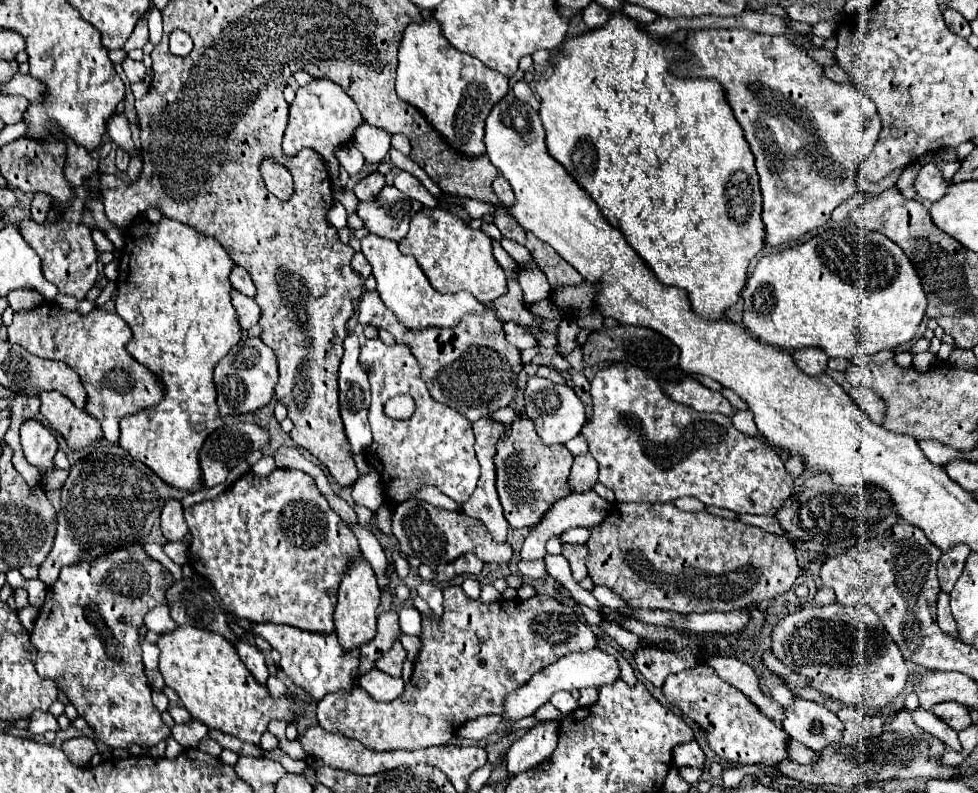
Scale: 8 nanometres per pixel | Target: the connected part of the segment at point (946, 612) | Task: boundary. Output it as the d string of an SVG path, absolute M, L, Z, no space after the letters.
M939 593L939 601L937 601L937 623L941 627L943 633L957 637L957 623L951 615L951 607L949 607L949 595L947 593Z

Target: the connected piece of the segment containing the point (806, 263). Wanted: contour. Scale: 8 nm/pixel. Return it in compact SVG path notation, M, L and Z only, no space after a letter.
M859 225L827 229L801 245L761 257L741 297L743 327L757 341L779 349L819 347L829 357L841 359L853 359L861 353L873 355L911 341L927 307L921 281L907 255L885 235Z

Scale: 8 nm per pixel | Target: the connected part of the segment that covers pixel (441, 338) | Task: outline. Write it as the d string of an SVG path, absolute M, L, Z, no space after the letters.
M365 291L359 303L361 325L373 325L377 329L389 331L397 343L405 343L411 347L413 357L421 367L421 379L425 381L431 397L447 407L457 409L467 421L477 421L481 417L489 417L491 411L507 407L515 399L517 379L523 371L519 349L507 343L503 335L503 321L497 319L493 309L487 309L483 315L467 313L457 329L405 329L393 317L393 311L387 309L377 291Z

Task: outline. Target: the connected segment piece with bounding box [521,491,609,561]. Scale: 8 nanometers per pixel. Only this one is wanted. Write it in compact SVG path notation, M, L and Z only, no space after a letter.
M595 491L589 493L571 493L569 497L563 497L559 501L555 501L549 507L549 513L545 513L545 517L537 523L537 527L531 527L523 549L521 549L521 559L525 561L533 561L533 559L543 559L545 555L545 543L551 537L559 537L563 531L567 531L569 527L593 527L597 523L601 523L601 519L607 515L609 503L605 499L601 499Z

